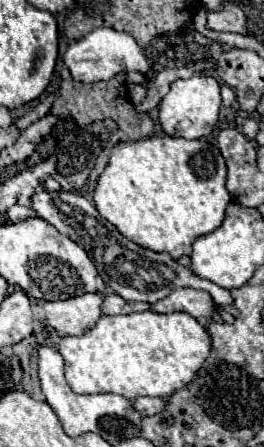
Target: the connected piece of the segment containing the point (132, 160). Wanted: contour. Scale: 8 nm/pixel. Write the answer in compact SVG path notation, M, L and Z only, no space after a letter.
M143 138L133 144L123 144L111 154L111 162L99 176L97 188L93 192L95 208L99 214L109 220L125 238L131 238L135 244L153 250L167 252L171 258L189 256L191 244L223 224L225 208L231 204L231 194L225 188L227 168L225 160L213 144L205 140L185 140L185 138Z

